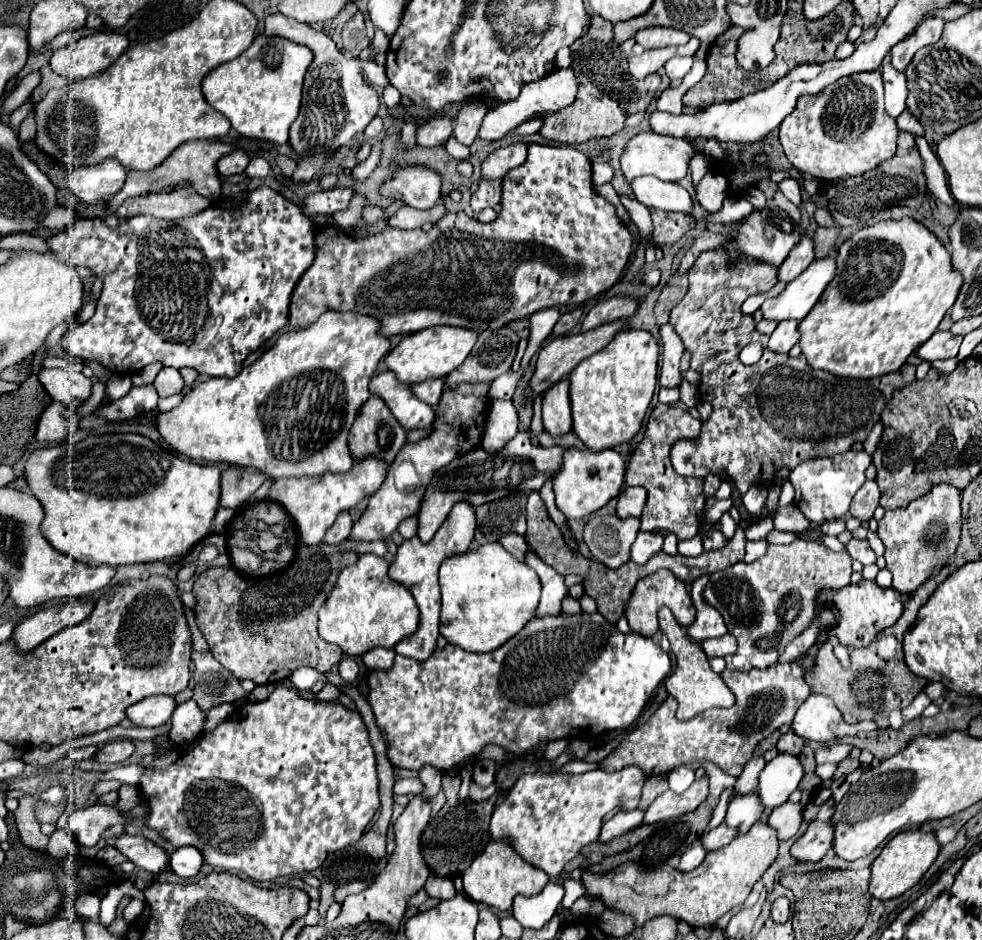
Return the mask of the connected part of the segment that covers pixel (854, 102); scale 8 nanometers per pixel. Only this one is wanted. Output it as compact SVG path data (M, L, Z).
M879 70L845 76L827 86L819 96L803 96L795 112L779 126L779 140L789 162L819 180L861 176L875 170L895 154L899 128L883 106L883 80Z

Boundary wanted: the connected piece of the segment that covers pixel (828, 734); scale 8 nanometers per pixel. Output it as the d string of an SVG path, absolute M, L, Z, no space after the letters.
M811 694L799 706L791 728L801 738L819 744L827 744L835 738L853 736L858 732L875 733L879 729L873 720L865 720L856 725L847 724L833 700L821 694Z

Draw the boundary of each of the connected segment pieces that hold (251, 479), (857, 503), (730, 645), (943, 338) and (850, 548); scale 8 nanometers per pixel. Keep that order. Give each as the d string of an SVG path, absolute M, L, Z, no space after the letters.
M229 468L221 472L221 496L219 506L221 508L233 508L237 510L241 504L247 502L247 498L265 482L265 476L255 470L239 470Z
M865 482L859 492L853 496L853 502L851 502L851 508L849 508L849 514L859 518L861 522L867 522L869 518L873 518L873 512L875 508L879 506L879 498L881 498L881 492L877 488L875 482Z
M725 634L725 636L701 642L701 648L705 650L707 656L727 656L737 650L737 640L731 634Z
M937 330L927 342L923 342L921 346L915 348L915 356L921 360L927 360L927 362L947 360L947 358L955 358L959 354L959 346L961 346L961 336Z
M851 538L851 542L845 546L849 556L853 560L859 560L863 566L867 564L875 564L875 552L871 550L869 542L867 540L857 540L857 538Z

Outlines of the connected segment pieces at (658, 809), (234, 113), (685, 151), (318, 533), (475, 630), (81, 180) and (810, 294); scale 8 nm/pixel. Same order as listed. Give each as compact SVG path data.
M707 776L695 780L683 794L675 794L673 790L663 792L655 798L655 802L645 810L643 824L655 824L671 818L679 818L687 812L693 812L707 798Z
M259 34L241 56L217 66L203 78L203 94L215 110L229 118L239 134L287 144L289 126L301 104L303 78L311 62L313 52L307 46L283 40L281 36Z
M639 132L635 134L623 154L621 154L621 170L627 178L627 182L631 182L637 176L643 174L651 174L657 176L659 180L667 180L667 182L679 182L681 178L685 178L687 170L689 170L689 158L693 154L693 148L675 136L667 136L667 134L655 134L655 132Z
M367 458L355 462L349 474L323 474L319 476L303 476L303 478L279 478L271 484L267 500L277 502L295 522L299 544L313 546L321 544L325 532L335 522L337 514L343 510L351 510L365 492L375 492L387 476L387 464L379 462L377 458Z
M499 542L449 556L439 570L441 584L441 636L467 650L491 652L513 638L533 616L541 596L539 576L511 556Z
M107 158L95 166L81 166L67 175L67 186L71 194L81 198L85 204L107 200L119 192L125 184L127 170L115 158Z
M827 256L821 260L813 260L807 270L799 274L787 288L767 302L761 304L763 320L783 322L783 320L803 320L807 312L815 306L825 286L835 276L835 258Z

